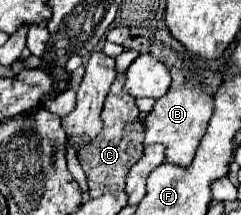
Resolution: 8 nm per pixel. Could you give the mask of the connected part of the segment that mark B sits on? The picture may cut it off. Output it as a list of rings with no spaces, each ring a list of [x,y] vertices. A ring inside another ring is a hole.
[[[178,87],[178,89],[170,89],[164,97],[160,97],[154,105],[154,109],[140,119],[142,127],[144,127],[144,147],[150,147],[154,143],[162,143],[164,145],[164,155],[166,161],[180,165],[180,167],[190,167],[198,143],[202,139],[202,133],[206,133],[206,125],[208,119],[212,117],[214,111],[214,103],[212,97],[202,89],[202,87]]]

